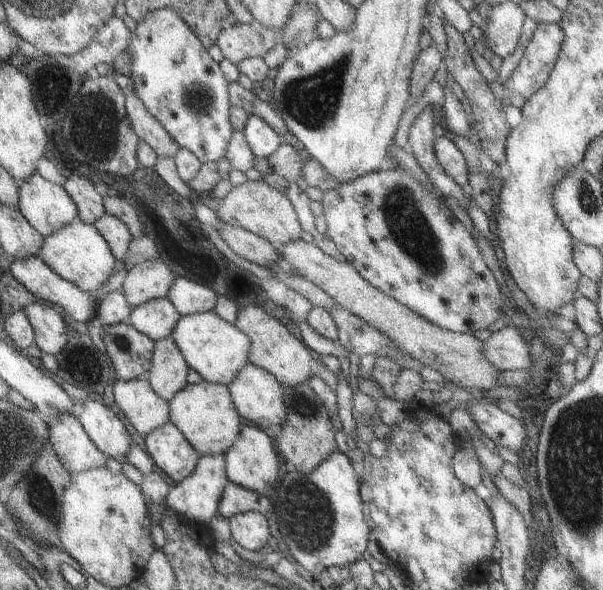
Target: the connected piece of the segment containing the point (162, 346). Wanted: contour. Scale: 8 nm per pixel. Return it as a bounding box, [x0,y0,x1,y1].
[146,337,188,401]

